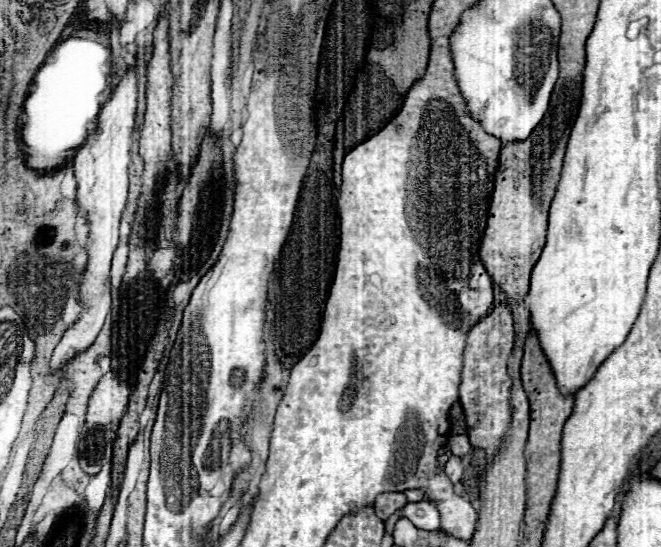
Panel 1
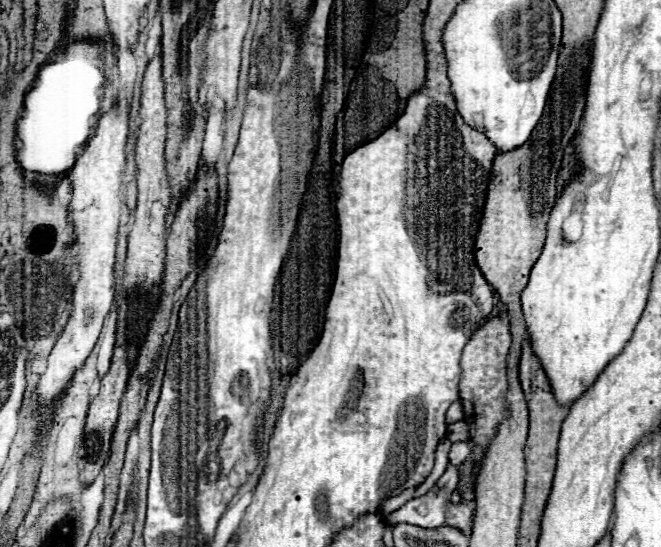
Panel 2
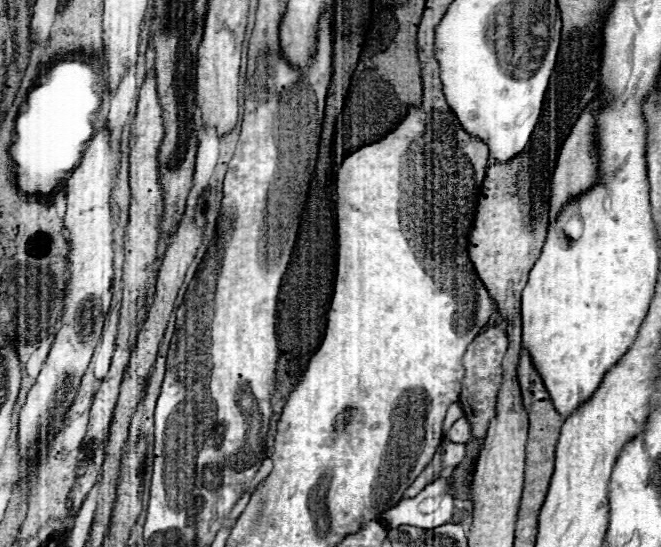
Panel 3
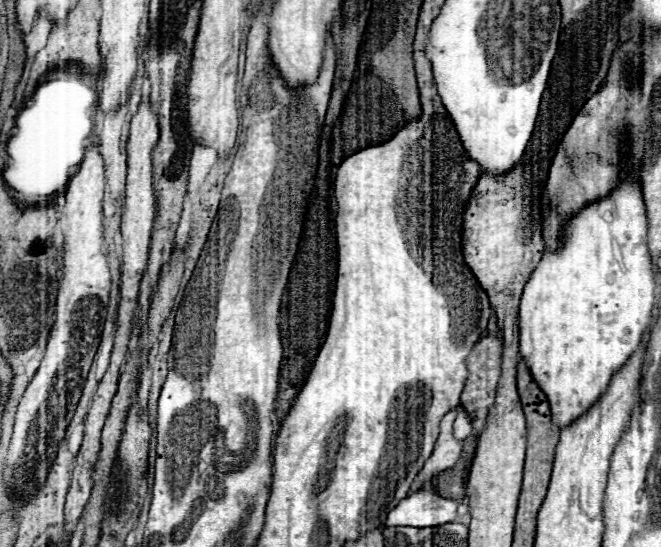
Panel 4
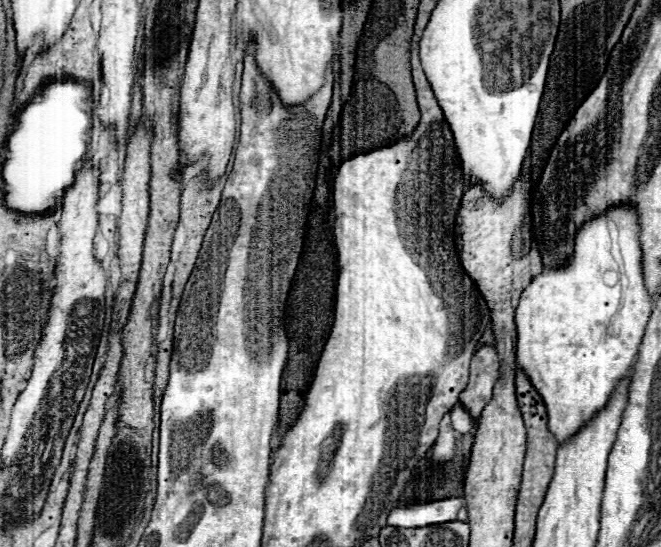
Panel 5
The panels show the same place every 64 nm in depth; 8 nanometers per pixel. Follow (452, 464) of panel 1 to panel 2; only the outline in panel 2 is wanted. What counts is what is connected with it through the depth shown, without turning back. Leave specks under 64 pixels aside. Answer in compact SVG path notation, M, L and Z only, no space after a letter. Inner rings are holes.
M448 464L442 478L430 488L424 496L408 500L398 510L386 514L386 522L396 524L414 524L420 528L438 528L446 522L446 504L450 502L452 492L458 484L458 466Z

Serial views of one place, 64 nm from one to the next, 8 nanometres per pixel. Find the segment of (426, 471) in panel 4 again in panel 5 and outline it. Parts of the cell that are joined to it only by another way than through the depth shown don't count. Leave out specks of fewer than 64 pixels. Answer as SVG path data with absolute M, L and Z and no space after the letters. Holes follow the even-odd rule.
M446 414L440 422L440 436L434 444L434 462L448 462L454 456L454 448L456 448L456 436L454 436L454 428L450 422L450 414Z

